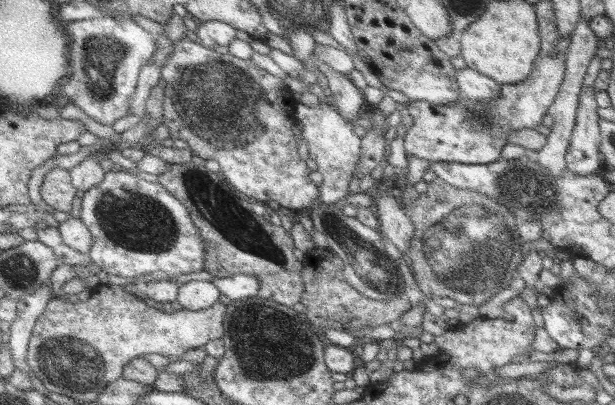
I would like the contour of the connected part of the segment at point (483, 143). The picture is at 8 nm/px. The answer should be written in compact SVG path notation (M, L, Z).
M560 36L553 51L547 55L539 54L535 60L535 67L527 79L519 83L501 87L499 98L491 102L479 102L459 97L457 102L447 106L435 106L428 102L410 102L407 113L413 119L413 125L405 133L406 156L433 162L461 163L461 164L489 164L501 159L501 152L507 144L507 137L519 129L537 129L543 118L547 115L547 109L556 99L559 87L565 78L566 51L570 39Z

